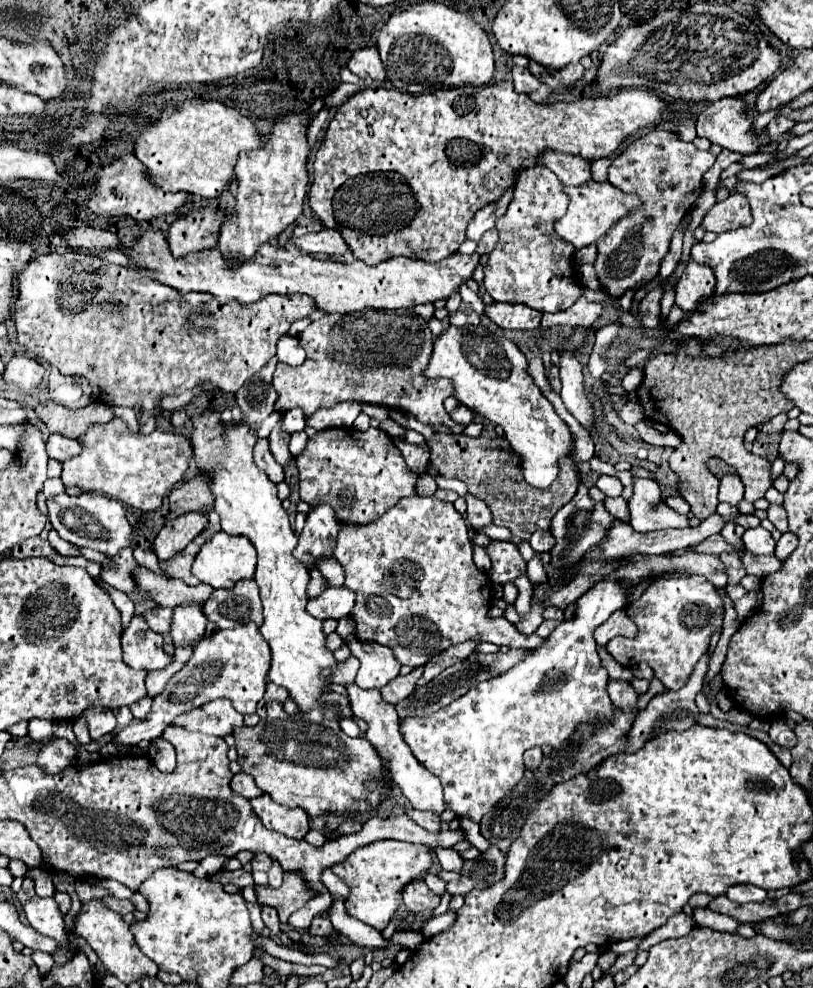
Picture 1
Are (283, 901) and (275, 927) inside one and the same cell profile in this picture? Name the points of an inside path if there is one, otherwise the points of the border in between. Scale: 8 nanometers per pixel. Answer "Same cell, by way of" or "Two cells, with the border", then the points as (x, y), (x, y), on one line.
Two cells, with the border (261, 905), (271, 905), (272, 907), (275, 907), (275, 910), (278, 910), (280, 923), (282, 923), (283, 928), (285, 930)

